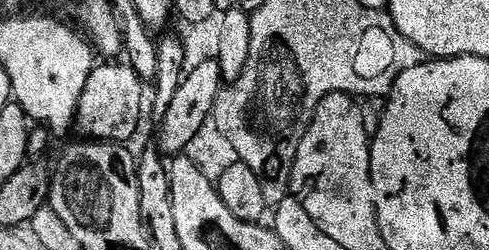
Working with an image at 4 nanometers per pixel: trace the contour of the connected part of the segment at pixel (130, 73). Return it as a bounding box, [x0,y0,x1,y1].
[74,63,144,143]

